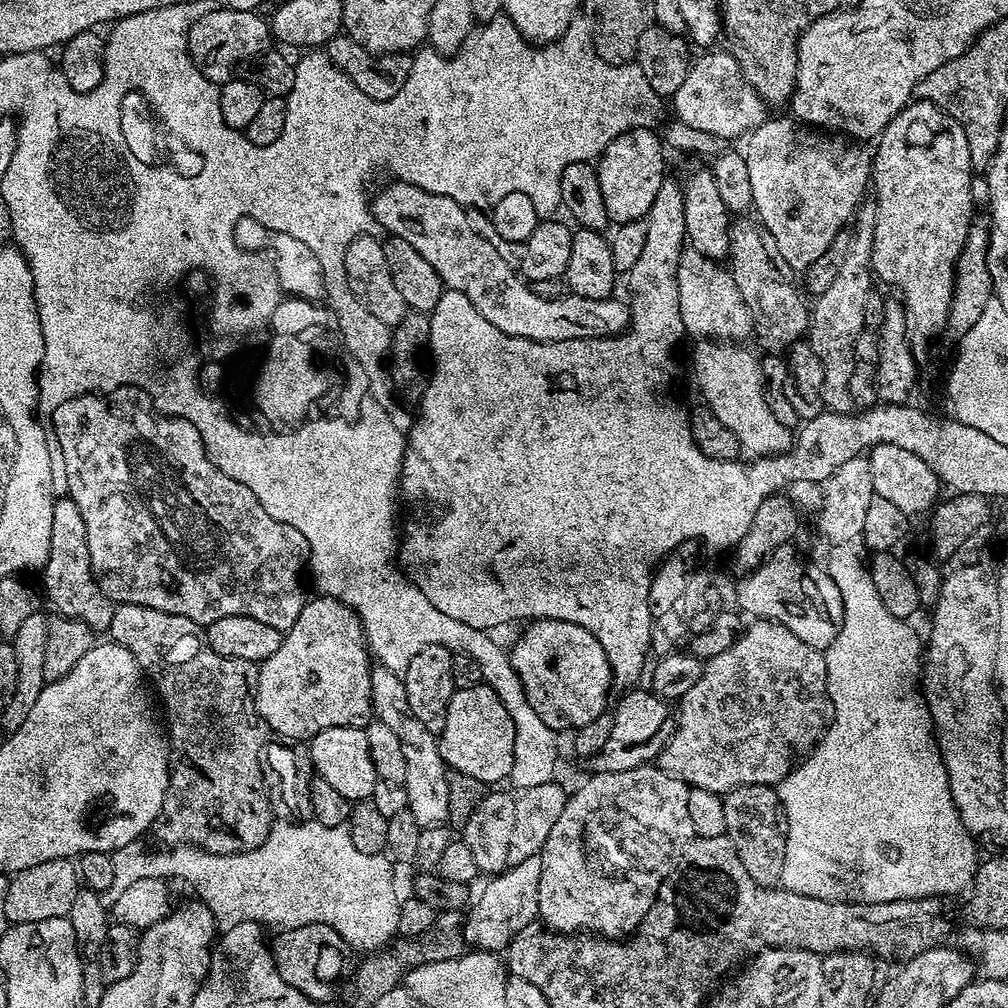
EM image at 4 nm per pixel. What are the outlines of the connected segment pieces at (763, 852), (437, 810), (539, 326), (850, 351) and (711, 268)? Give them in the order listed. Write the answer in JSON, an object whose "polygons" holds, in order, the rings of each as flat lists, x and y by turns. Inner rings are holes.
{"polygons":[[[765,784,738,787,723,797,726,832,746,869,756,885,774,888,781,883,782,866,785,865,785,846,788,837,788,821,779,793]],[[379,663,372,669,372,711,375,719,381,724,390,726,390,730,394,730,398,742,402,742,402,754,406,754,406,782,403,786,408,792,407,808,409,812,414,814,416,823,421,829,447,825,450,794,446,786,446,774,449,769,446,767,440,753,437,737,432,736,430,730,426,730,426,726,422,726,422,722,418,722,418,718,414,718,414,714,410,710,410,702,406,702,406,690,401,675,386,670,386,666]],[[388,182,392,184,388,184,384,189,381,190,377,196,373,195,370,200,370,207,372,210,372,216,376,219,377,225,382,229,385,228,385,233,391,234,393,236,397,236,398,238,406,238,406,242,410,242,410,246,414,246,414,250,418,250,418,254,422,254,422,258,426,258,426,262,430,262,430,266,434,266,434,270,438,270,438,278,442,278,442,282,444,283,445,289,451,290,453,292,461,292,462,294,466,294,466,298,470,298,470,302,474,302,474,310,478,310,478,314,482,314,482,318,486,318,486,322,490,322,490,326,498,326,498,330,502,334,510,334,511,336,517,336,518,338,526,338,527,340,537,340,540,344,549,344,550,342,566,342,567,340,597,340,598,338,606,338,607,336,618,336,622,332,628,331,628,322,630,319,630,308,627,303,624,304,620,300,616,300,617,298,609,298,607,300,599,300,598,298,582,298,581,296,574,296,571,294,565,294,562,298,542,298,538,293,536,293,535,287,529,286,521,277,518,275,517,269,511,268,508,266,504,259,494,250,494,247,491,246,490,242,486,240,486,238,480,236,478,230,474,230,474,227,471,225,471,215,466,211,465,207,460,205,456,201,452,201,448,196,439,196,438,194,430,194,426,190,422,190,418,186,414,186,413,184,401,184,399,182]],[[872,202,861,203,854,217,854,231,850,250,842,261,842,270,834,277,834,283,826,289,826,294,815,297,810,308,810,319,806,333,806,343,822,362,822,398,829,412,853,411,850,398,850,378,858,363,855,342,865,331,866,294,874,290,872,271,872,247,874,246,874,226,876,225,876,205],[816,304,816,305,815,305]],[[688,246,676,261,676,267,676,295,687,335,717,342,740,342,743,336,752,336,750,310,746,310,746,302,742,302,742,294,738,294,738,286,734,286,731,271,723,263]]]}

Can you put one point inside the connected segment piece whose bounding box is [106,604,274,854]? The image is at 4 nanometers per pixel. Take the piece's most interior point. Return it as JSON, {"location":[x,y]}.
{"location":[216,800]}

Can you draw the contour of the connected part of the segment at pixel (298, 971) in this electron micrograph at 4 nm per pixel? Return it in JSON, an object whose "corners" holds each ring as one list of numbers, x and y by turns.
{"corners":[[307,924,277,931,273,936,276,937,270,940,272,961,282,982,294,986,306,998,327,1002,332,996,332,984,339,982,348,964,349,953,340,935,325,924]]}

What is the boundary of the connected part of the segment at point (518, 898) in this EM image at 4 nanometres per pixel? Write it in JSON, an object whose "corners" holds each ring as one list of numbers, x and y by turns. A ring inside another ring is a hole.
{"corners":[[508,870,499,877,500,884,488,884,480,897,475,897,476,912,469,911,464,922,464,939,473,949,503,953,508,943,522,930,533,927,538,916,535,883],[472,912,472,913,471,913],[533,919,533,920,532,920]]}

